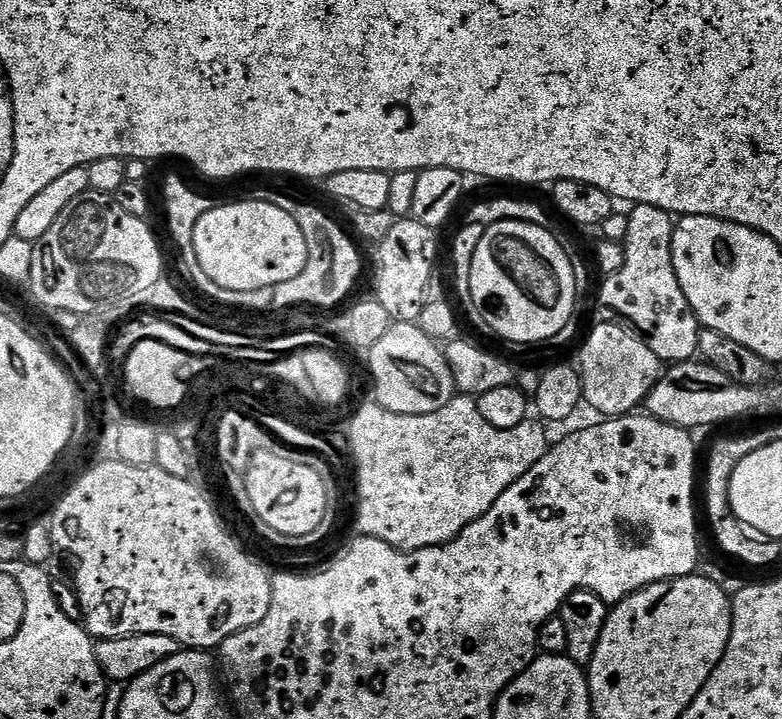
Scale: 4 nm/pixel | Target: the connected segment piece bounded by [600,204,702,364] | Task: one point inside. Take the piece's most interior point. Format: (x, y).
(644, 296)

